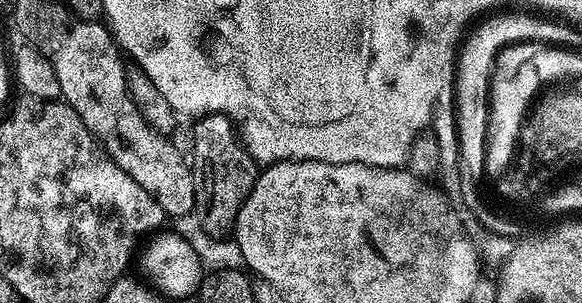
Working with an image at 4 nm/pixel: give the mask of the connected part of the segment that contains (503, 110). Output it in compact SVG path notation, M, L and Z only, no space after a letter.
M519 42L505 46L498 53L489 78L489 112L484 154L484 168L488 177L498 177L507 170L505 168L513 158L515 142L517 146L522 124L532 105L531 100L541 86L551 86L555 83L551 77L551 44Z

